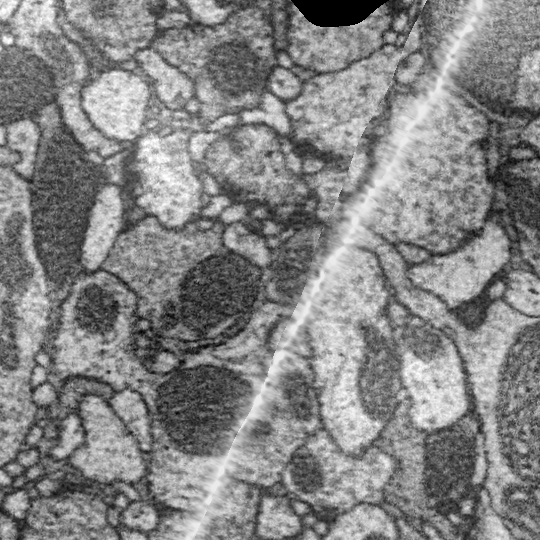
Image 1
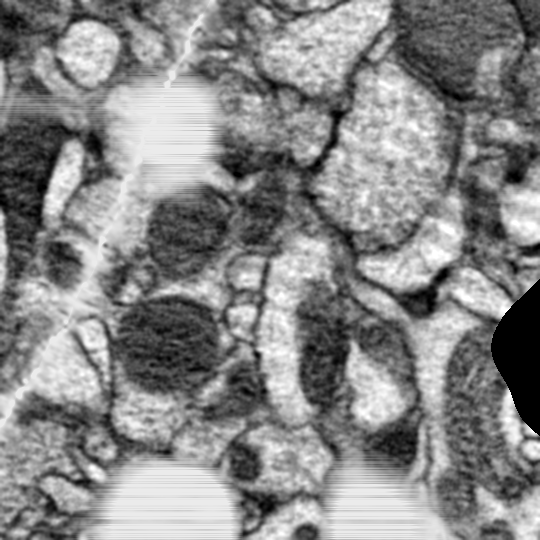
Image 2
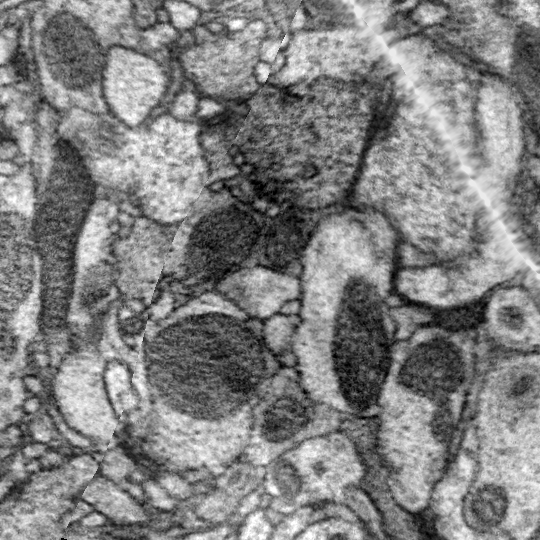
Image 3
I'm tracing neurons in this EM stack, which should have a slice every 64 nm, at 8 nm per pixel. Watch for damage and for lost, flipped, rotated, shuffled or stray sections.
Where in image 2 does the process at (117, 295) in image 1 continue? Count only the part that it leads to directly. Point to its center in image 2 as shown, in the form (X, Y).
(163, 351)

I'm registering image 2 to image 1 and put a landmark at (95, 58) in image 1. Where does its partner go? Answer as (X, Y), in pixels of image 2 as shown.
(68, 6)

